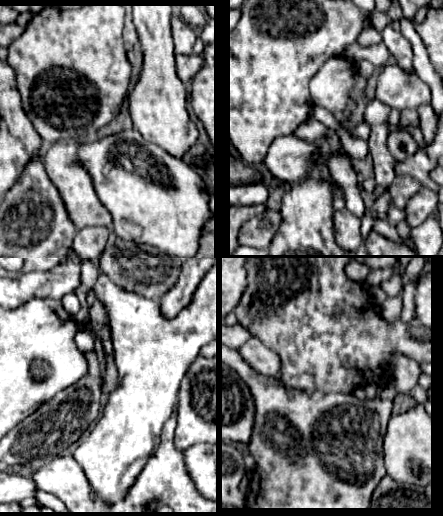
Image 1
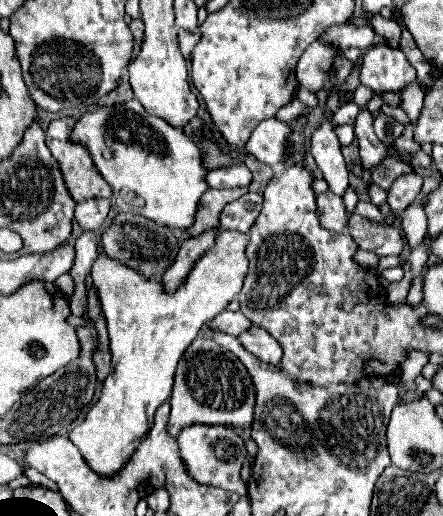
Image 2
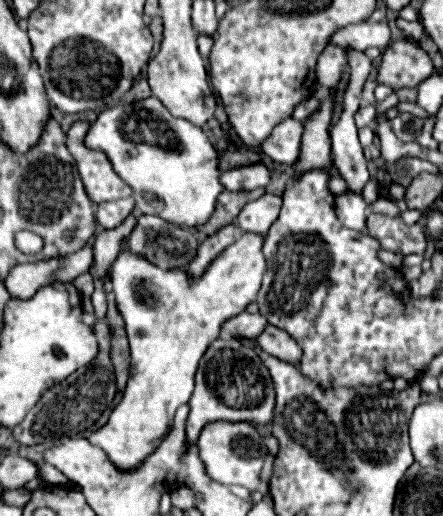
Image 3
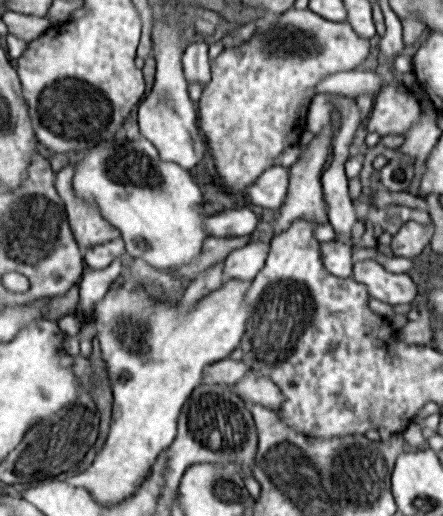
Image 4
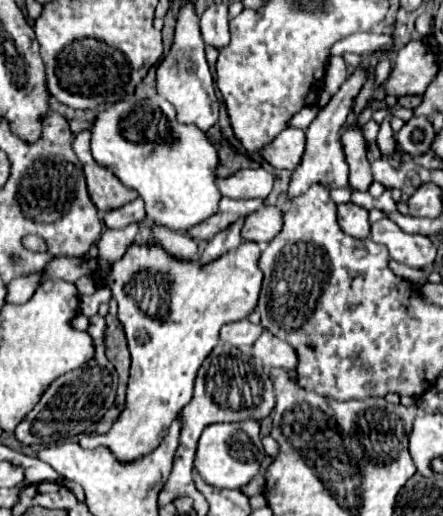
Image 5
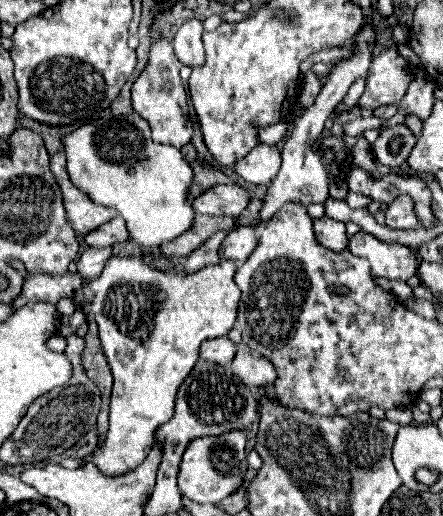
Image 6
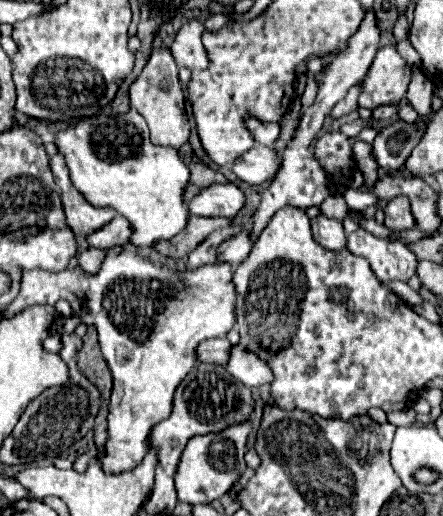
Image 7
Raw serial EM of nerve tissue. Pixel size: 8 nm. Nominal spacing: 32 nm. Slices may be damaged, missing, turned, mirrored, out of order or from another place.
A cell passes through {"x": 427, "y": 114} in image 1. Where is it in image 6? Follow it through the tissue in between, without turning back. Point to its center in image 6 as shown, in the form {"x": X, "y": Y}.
{"x": 419, "y": 101}

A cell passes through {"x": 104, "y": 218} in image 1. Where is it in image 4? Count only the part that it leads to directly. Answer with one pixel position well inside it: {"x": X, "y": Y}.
{"x": 87, "y": 226}

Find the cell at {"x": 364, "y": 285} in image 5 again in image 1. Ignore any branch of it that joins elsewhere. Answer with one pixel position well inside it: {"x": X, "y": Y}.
{"x": 323, "y": 326}

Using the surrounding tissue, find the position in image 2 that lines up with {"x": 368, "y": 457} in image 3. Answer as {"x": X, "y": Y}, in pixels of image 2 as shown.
{"x": 346, "y": 459}

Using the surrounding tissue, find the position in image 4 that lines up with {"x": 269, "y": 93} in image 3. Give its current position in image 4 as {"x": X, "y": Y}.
{"x": 260, "y": 139}

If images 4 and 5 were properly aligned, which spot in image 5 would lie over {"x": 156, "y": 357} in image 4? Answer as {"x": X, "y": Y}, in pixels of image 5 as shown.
{"x": 175, "y": 318}

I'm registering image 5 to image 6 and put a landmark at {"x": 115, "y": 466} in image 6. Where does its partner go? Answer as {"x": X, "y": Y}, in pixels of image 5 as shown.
{"x": 130, "y": 447}

